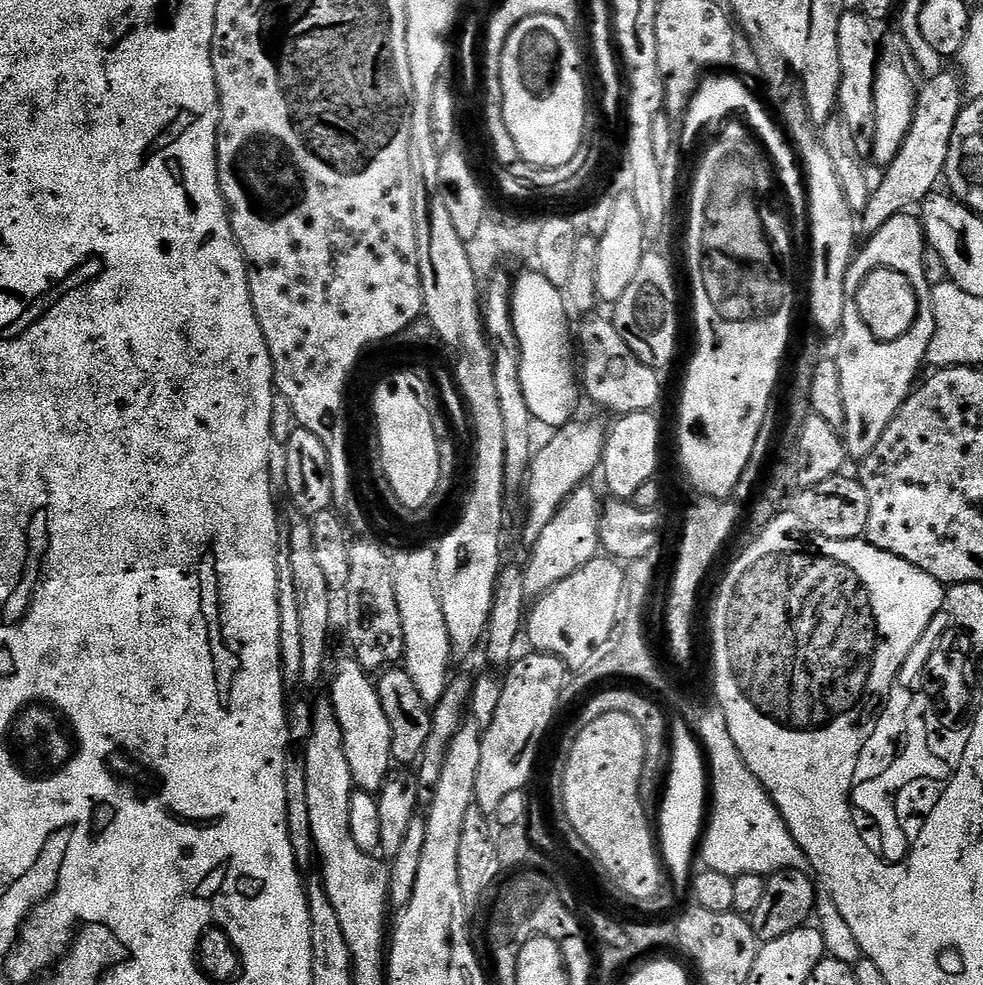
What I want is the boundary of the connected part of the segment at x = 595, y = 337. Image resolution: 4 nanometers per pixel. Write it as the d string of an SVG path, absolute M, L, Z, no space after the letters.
M611 319L592 320L578 332L578 352L584 355L582 392L585 397L589 396L608 412L616 412L617 417L659 409L664 396L661 373L637 358Z

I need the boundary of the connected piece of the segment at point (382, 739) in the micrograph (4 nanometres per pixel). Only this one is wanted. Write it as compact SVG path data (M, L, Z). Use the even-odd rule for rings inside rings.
M356 658L342 661L336 672L336 681L332 684L330 703L336 709L336 717L339 718L340 728L344 732L350 780L360 787L357 789L376 794L389 783L388 771L394 768L394 761L390 718L386 716L377 681L371 678L373 677Z

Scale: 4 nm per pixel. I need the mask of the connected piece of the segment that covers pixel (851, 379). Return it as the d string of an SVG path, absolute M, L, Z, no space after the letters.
M912 214L892 216L890 222L886 222L886 226L873 233L869 240L872 240L868 244L869 265L892 268L908 276L919 300L919 316L912 331L896 341L872 342L869 348L856 348L849 354L848 360L839 361L844 399L842 432L846 437L846 452L849 457L860 456L859 458L867 458L876 449L876 444L887 430L888 424L913 391L917 383L916 371L920 364L922 366L925 363L927 348L935 334L933 285L924 272L926 237L923 224Z

